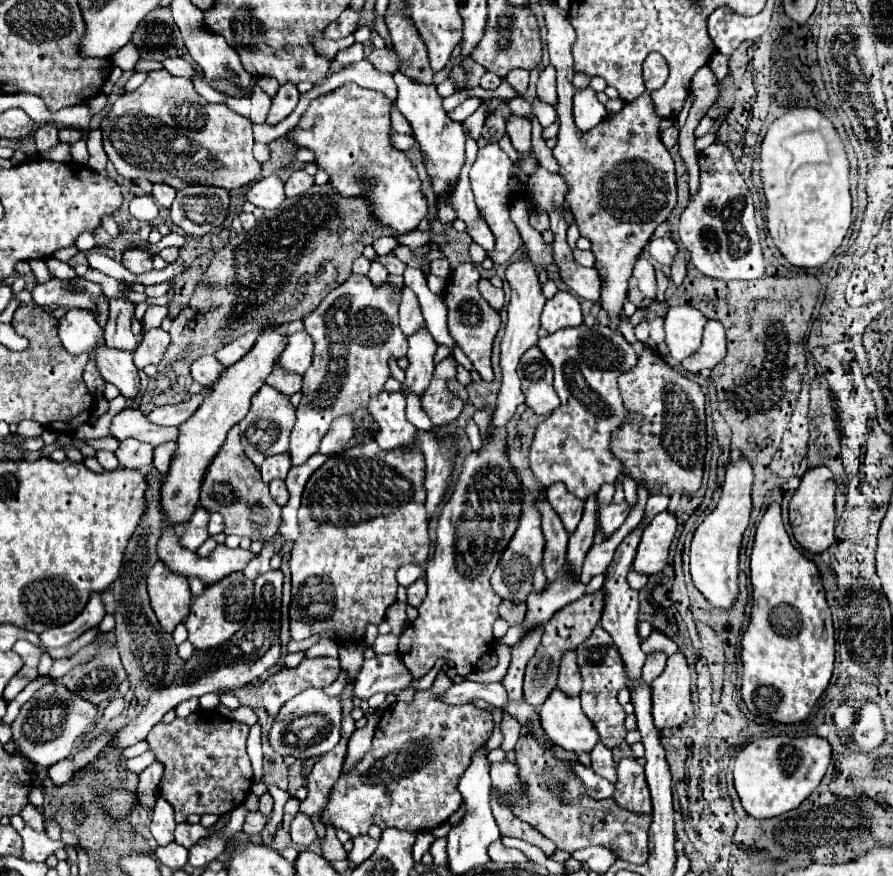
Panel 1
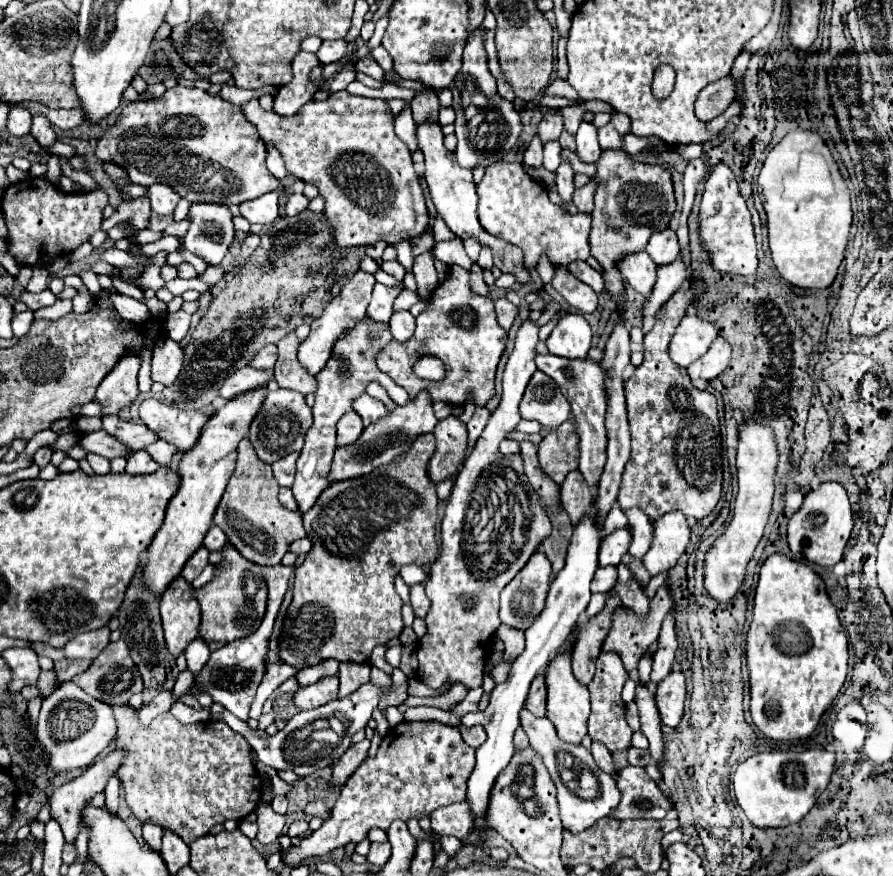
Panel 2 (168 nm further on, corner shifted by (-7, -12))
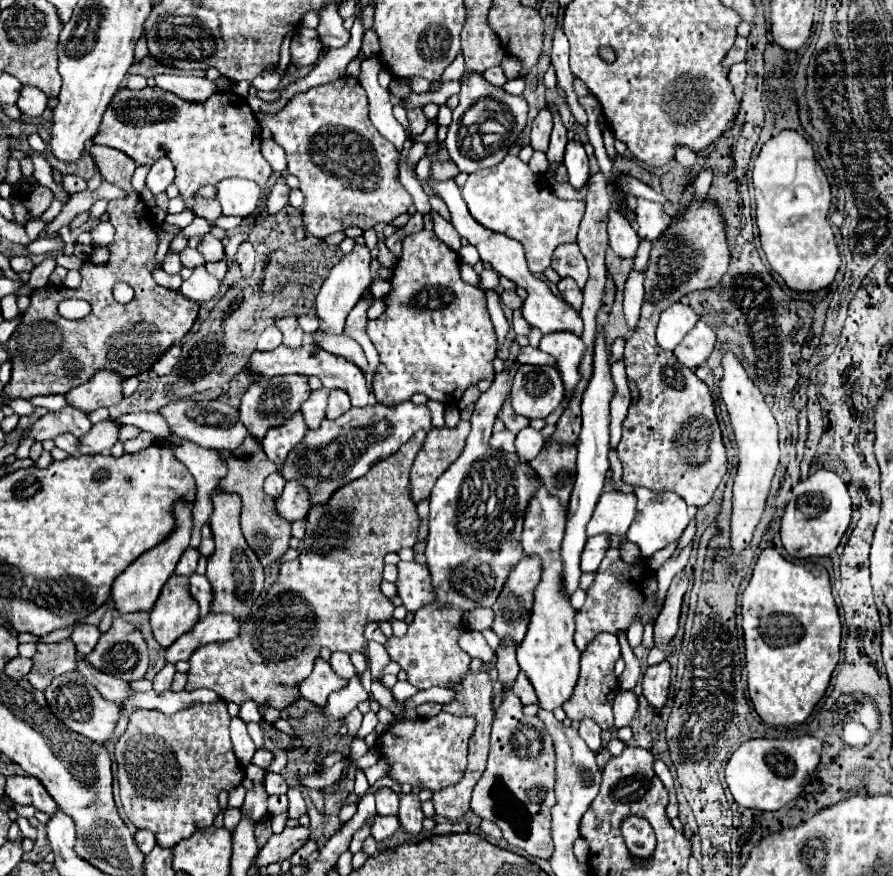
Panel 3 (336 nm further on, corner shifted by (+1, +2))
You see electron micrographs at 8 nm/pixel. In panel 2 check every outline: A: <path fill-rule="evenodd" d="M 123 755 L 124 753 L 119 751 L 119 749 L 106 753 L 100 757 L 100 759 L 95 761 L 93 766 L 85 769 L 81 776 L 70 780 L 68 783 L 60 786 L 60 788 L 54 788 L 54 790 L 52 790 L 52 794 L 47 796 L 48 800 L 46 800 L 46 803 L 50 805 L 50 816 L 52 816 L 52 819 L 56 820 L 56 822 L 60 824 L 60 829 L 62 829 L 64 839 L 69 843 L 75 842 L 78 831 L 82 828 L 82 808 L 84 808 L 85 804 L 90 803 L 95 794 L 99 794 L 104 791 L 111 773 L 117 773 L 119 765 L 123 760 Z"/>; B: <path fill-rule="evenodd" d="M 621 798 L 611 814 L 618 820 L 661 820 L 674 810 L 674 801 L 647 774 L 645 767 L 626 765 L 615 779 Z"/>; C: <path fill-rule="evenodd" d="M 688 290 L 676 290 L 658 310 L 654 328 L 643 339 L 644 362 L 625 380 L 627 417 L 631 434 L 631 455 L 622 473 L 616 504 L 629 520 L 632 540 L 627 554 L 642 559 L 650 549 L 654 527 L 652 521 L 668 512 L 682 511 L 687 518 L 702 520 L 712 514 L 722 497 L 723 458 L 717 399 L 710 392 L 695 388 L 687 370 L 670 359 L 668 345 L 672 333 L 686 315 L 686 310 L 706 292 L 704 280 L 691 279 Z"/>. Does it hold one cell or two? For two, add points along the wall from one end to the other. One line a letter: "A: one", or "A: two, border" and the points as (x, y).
A: one
B: one
C: two, border (624, 511), (629, 507), (638, 508), (651, 521)

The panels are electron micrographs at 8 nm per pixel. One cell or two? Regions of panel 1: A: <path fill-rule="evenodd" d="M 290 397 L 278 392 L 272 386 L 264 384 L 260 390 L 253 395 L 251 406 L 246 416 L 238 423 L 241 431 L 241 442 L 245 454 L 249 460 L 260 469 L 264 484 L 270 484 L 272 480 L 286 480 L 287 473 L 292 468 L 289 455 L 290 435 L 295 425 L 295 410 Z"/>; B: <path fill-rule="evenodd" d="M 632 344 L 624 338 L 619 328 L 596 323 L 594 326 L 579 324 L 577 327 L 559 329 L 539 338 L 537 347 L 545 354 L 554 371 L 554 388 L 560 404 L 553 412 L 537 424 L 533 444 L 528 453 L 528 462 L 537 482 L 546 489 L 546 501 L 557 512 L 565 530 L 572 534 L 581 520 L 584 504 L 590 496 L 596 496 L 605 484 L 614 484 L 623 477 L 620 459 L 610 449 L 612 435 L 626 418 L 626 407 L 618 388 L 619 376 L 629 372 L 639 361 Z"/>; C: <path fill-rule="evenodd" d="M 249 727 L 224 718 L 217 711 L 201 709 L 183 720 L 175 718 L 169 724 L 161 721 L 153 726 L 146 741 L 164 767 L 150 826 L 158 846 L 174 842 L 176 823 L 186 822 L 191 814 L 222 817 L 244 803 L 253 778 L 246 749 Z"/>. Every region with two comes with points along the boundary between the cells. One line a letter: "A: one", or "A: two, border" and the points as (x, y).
A: two, border (287, 451), (269, 455), (262, 462), (260, 469)
B: two, border (546, 489), (554, 483), (560, 482), (569, 492), (584, 501)
C: two, border (160, 795), (172, 808), (176, 822)

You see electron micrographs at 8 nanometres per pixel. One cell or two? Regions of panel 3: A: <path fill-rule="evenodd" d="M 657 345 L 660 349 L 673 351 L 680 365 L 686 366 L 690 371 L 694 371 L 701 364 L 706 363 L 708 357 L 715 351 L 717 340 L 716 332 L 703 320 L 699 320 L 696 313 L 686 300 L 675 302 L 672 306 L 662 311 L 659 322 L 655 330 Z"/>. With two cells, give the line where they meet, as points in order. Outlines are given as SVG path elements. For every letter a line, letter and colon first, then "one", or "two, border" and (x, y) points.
A: two, border (699, 320), (675, 346), (673, 351)

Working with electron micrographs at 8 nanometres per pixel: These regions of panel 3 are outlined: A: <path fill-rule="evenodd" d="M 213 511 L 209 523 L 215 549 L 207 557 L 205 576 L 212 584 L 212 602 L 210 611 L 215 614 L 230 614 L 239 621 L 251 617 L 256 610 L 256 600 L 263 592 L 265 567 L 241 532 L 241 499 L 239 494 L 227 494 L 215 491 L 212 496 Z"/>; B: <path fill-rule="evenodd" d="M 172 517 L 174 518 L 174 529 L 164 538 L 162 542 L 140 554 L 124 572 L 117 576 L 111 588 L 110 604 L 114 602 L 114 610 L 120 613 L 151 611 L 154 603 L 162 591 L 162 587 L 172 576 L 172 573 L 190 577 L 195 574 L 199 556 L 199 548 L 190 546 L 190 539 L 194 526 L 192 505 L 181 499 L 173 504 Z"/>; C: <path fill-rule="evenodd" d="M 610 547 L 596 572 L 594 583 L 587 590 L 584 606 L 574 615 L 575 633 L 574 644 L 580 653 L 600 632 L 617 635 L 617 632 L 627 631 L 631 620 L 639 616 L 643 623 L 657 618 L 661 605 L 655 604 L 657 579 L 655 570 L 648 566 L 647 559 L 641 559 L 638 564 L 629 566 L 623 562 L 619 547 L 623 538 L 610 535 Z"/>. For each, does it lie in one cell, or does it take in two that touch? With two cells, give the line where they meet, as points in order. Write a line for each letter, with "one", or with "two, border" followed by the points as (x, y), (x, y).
A: one
B: two, border (189, 545), (180, 554), (173, 570), (174, 572)
C: one

